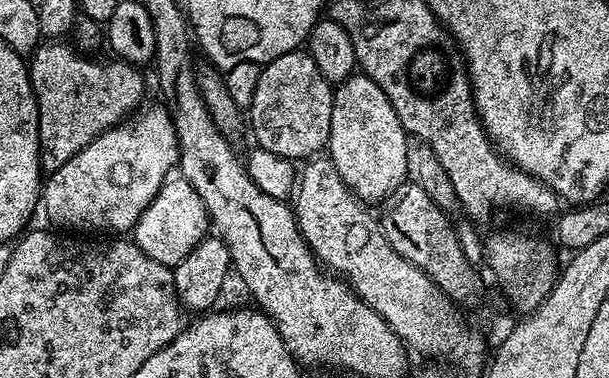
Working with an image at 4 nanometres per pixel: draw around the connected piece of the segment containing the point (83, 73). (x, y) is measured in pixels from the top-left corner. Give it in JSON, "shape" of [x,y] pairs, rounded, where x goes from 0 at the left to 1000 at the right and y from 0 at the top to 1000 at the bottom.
{"shape":[[[99,106],[67,116],[49,146],[66,331],[66,434],[74,452],[102,444],[164,354],[195,333],[236,259],[235,193],[215,164],[156,164],[151,153]]]}

